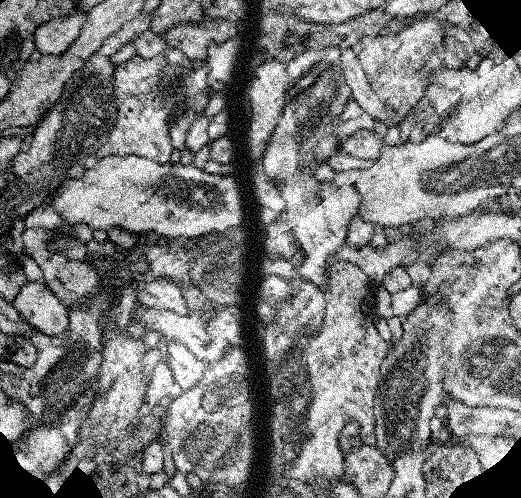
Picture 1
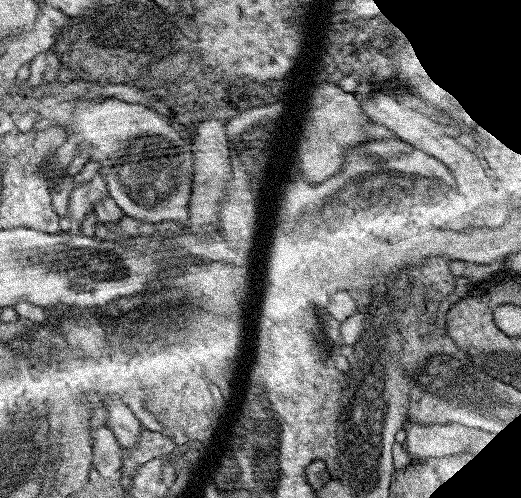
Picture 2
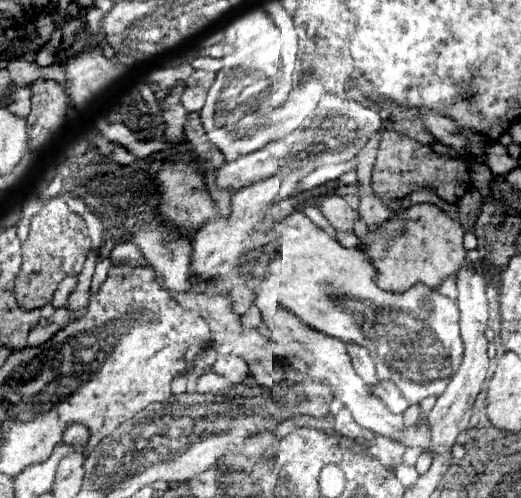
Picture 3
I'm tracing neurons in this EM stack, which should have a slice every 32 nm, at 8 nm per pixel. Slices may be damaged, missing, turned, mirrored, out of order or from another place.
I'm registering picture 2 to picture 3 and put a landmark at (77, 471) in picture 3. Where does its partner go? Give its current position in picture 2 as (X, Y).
(341, 495)

